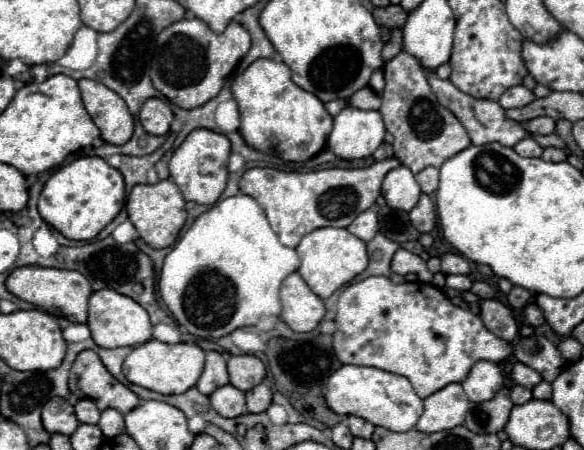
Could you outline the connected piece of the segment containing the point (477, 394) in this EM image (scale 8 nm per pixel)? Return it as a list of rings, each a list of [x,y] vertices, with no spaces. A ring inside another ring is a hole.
[[[478,360],[468,378],[462,382],[462,388],[466,392],[466,396],[480,404],[482,400],[490,400],[504,384],[504,376],[502,376],[502,368],[496,362],[490,360]]]

